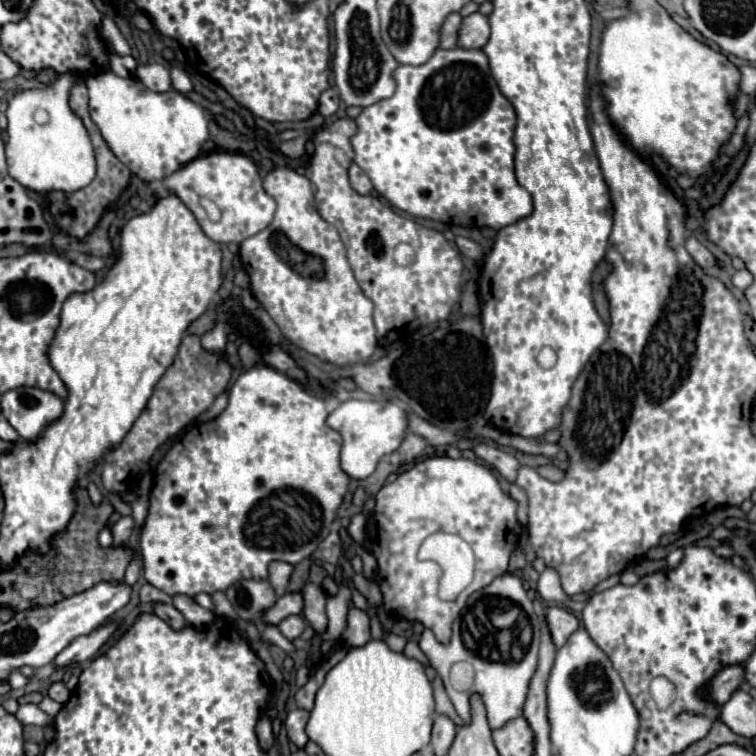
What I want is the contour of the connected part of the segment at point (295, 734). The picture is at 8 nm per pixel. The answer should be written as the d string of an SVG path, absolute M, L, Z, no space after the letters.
M295 709L295 711L291 711L291 713L287 715L287 719L285 719L287 735L289 735L289 739L291 739L297 747L305 747L305 743L307 743L307 733L305 733L307 719L309 719L309 711L305 711L305 709Z

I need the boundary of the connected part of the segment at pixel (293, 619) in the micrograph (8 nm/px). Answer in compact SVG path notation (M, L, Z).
M289 615L289 619L283 619L277 627L287 639L295 639L295 637L299 637L303 633L305 619L301 615Z

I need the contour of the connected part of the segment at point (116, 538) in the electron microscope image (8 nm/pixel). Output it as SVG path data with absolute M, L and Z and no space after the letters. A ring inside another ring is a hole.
M121 517L121 519L113 525L113 529L111 529L113 547L121 547L121 545L125 545L125 543L129 541L129 537L131 537L131 533L133 533L133 525L135 525L133 517Z

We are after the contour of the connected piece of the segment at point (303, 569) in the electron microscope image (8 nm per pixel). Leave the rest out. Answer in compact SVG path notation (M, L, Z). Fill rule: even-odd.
M309 561L297 563L289 581L289 591L301 591L307 581L309 581Z

